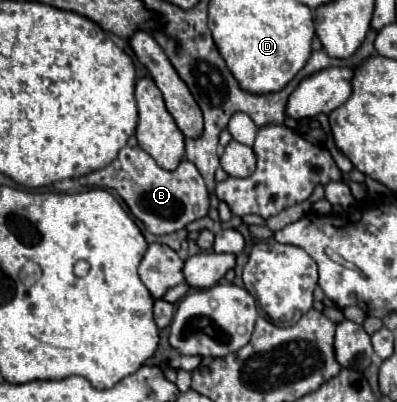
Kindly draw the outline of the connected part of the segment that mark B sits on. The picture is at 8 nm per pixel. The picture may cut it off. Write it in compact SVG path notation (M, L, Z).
M124 147L120 149L118 157L88 175L82 175L78 179L84 187L110 187L120 193L120 197L130 207L132 215L136 215L140 221L144 221L146 229L154 235L166 235L184 229L188 223L202 219L208 215L210 209L210 197L206 183L198 169L190 161L182 161L178 169L166 171L156 165L156 161L140 147Z

